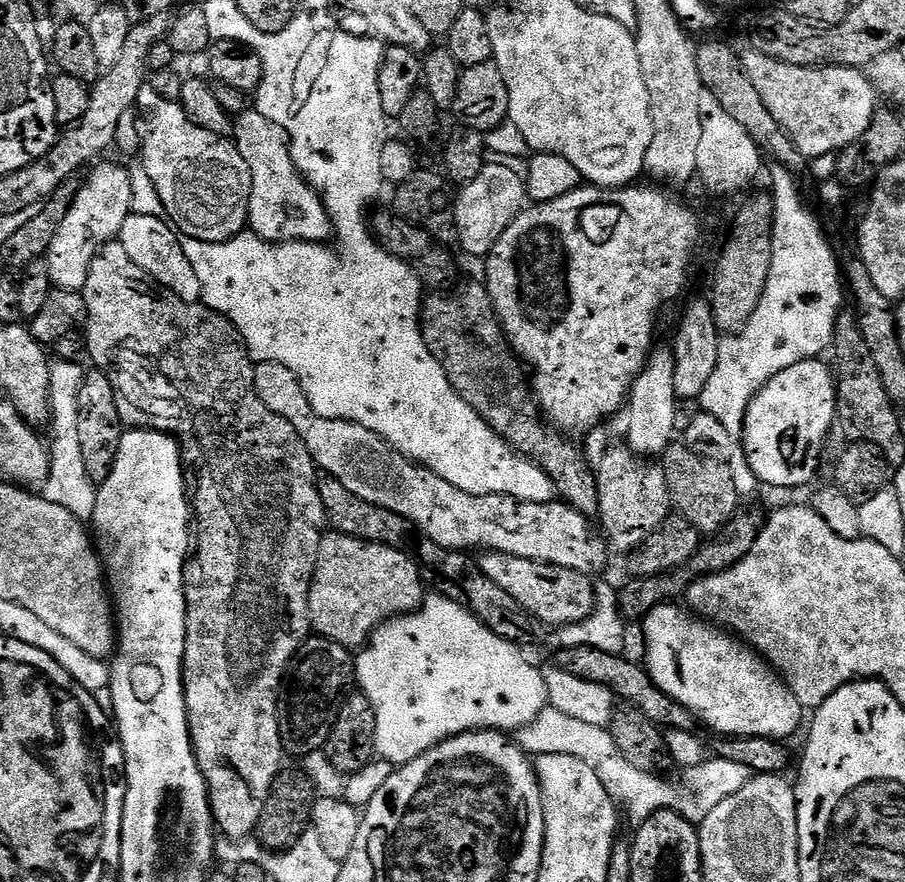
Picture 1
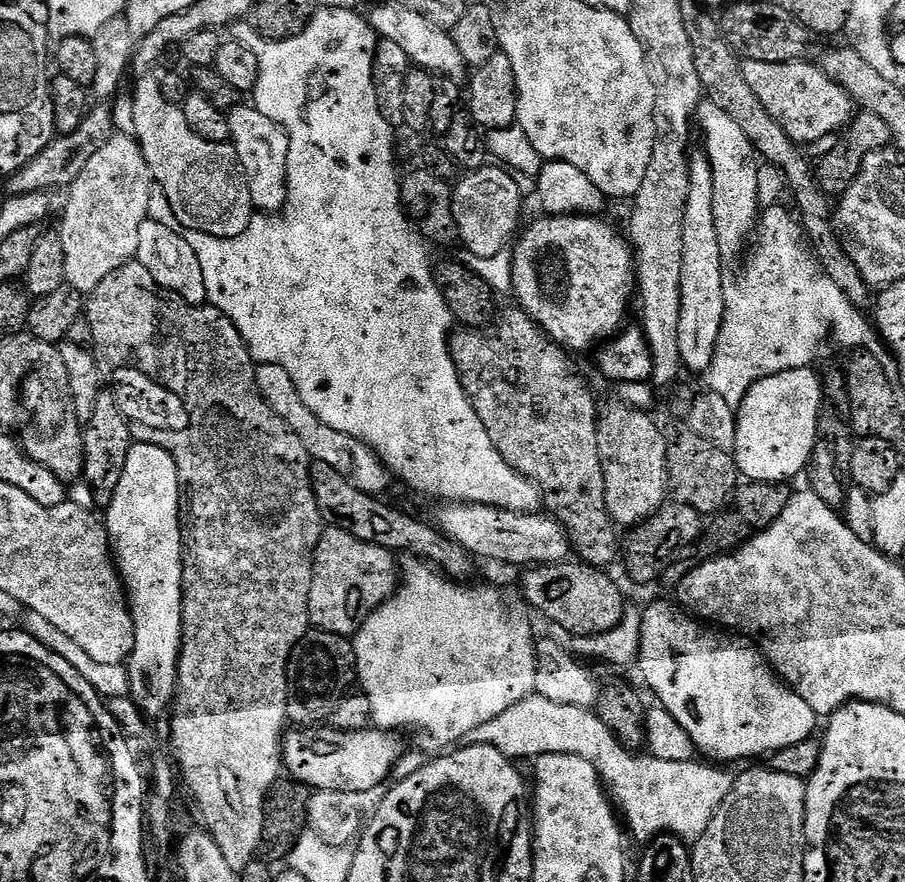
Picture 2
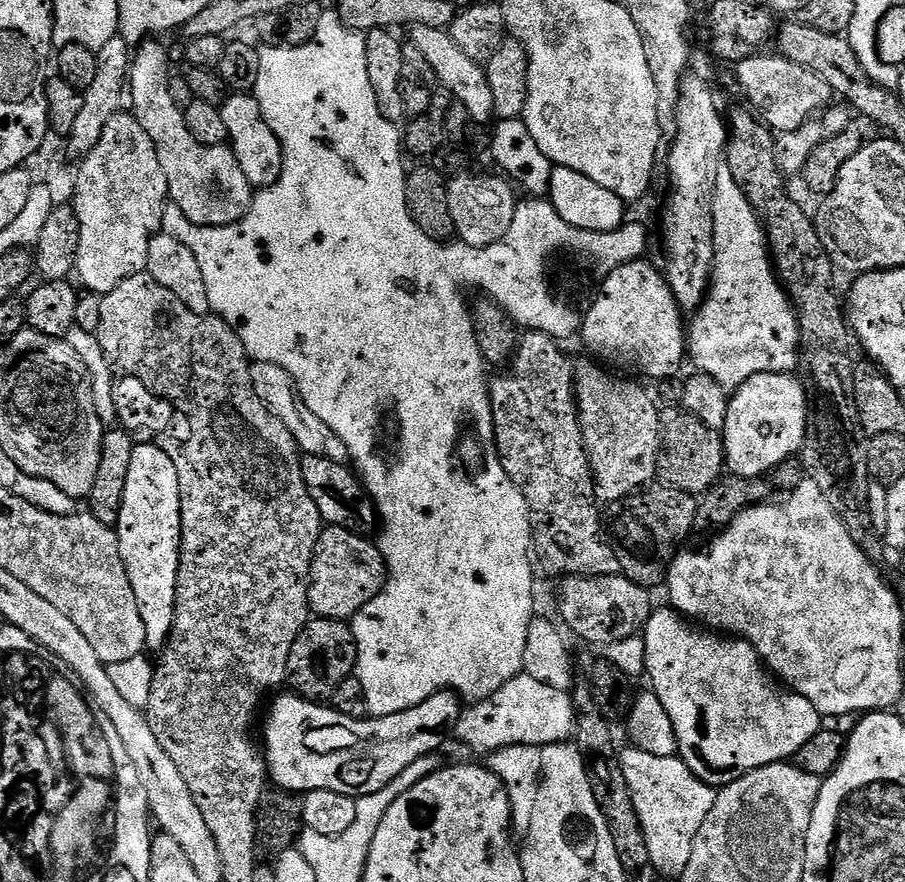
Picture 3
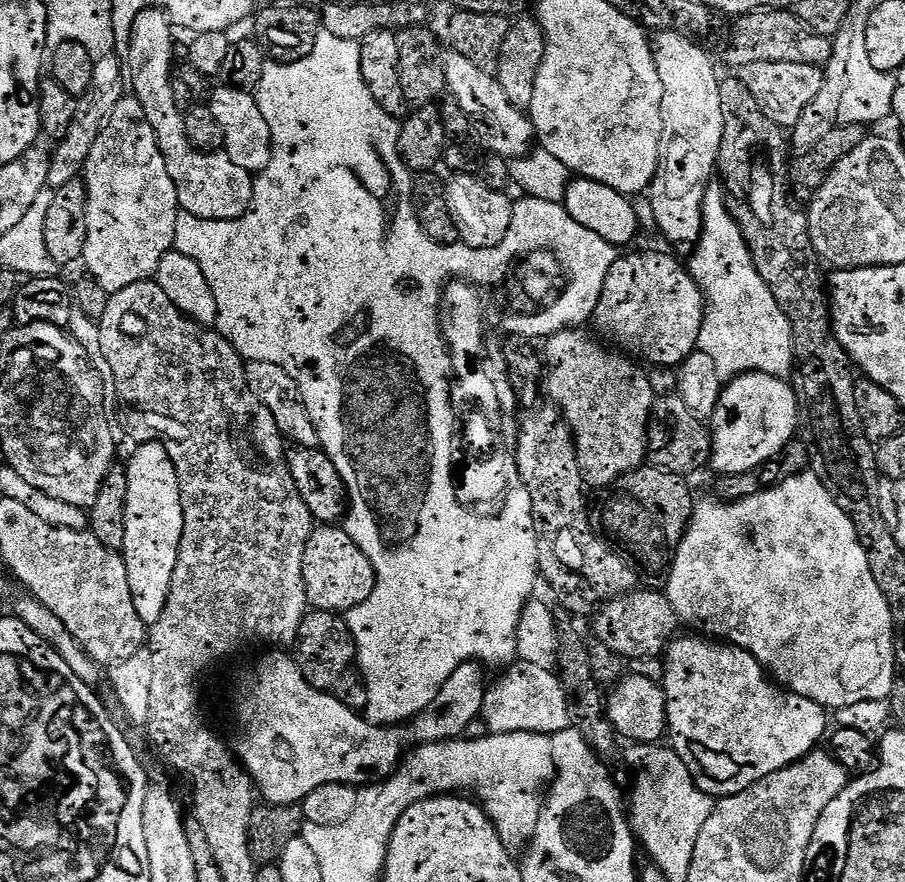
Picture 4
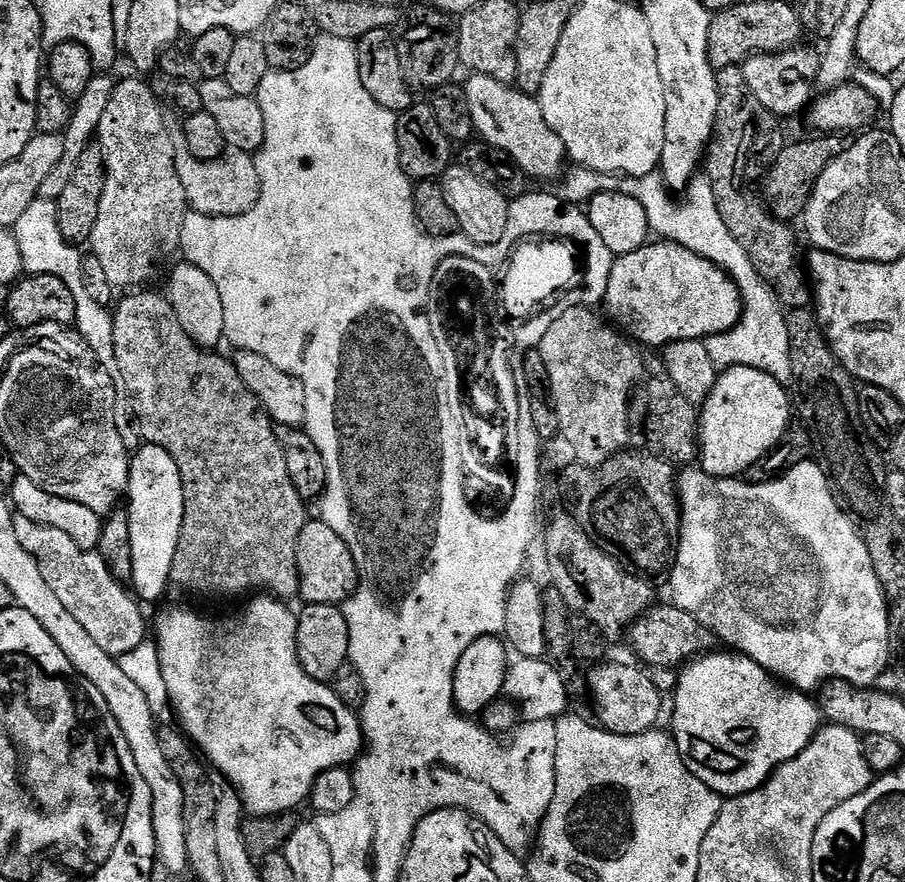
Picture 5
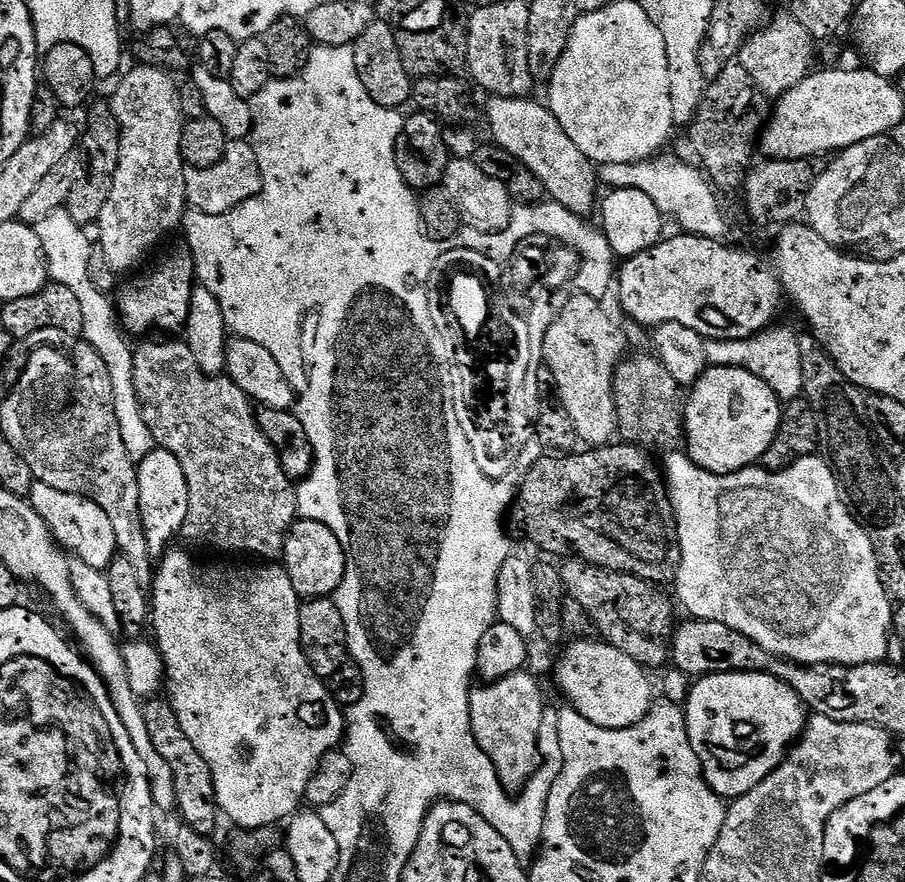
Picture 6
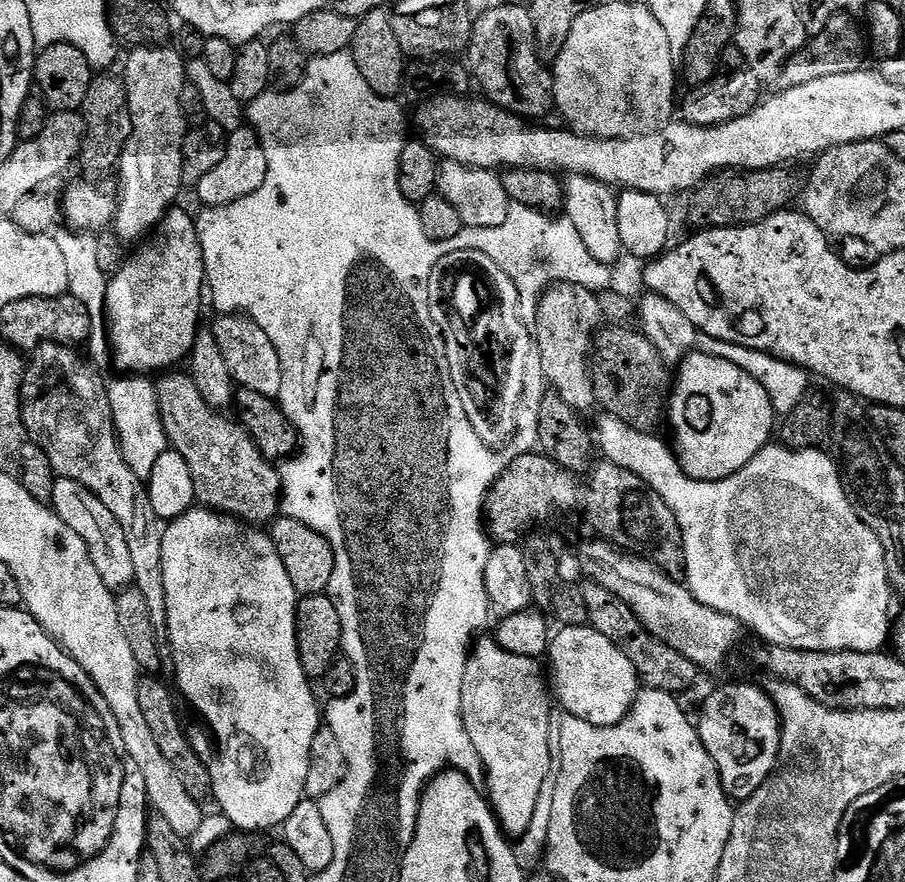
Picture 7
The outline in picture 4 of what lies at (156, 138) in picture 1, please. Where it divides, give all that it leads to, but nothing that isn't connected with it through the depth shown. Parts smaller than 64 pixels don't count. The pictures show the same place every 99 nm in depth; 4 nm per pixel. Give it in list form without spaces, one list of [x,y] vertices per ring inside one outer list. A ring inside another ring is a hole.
[[[147,8],[138,14],[138,18],[134,18],[134,26],[130,30],[130,42],[126,53],[126,68],[130,73],[130,92],[138,102],[142,102],[146,122],[150,122],[154,134],[158,138],[162,158],[166,158],[166,170],[170,170],[170,178],[174,178],[174,186],[178,190],[178,202],[181,209],[194,214],[200,220],[233,220],[246,214],[246,210],[250,206],[254,176],[253,173],[242,170],[242,166],[230,162],[230,158],[222,150],[202,152],[186,138],[184,113],[178,110],[178,106],[174,102],[172,32],[174,33],[172,19],[168,17],[167,12],[160,8]]]

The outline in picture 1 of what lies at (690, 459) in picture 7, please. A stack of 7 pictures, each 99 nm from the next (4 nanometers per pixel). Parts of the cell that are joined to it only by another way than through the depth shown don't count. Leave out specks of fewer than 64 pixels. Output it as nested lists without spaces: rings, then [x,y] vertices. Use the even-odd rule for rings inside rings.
[[[823,359],[803,360],[798,366],[774,374],[762,390],[750,402],[746,410],[744,435],[742,437],[742,456],[754,470],[761,485],[769,484],[772,488],[800,488],[816,476],[820,468],[820,455],[824,452],[824,443],[828,440],[828,431],[833,431],[836,424],[836,382],[831,367],[824,365]]]

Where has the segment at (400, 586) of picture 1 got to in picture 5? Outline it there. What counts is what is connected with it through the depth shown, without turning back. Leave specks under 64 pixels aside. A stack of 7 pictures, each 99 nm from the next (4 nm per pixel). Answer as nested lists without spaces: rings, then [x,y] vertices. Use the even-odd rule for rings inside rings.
[[[312,518],[302,526],[302,534],[298,534],[296,547],[298,558],[298,574],[300,575],[299,599],[304,604],[343,605],[352,597],[360,582],[360,571],[356,568],[354,554],[350,554],[350,546],[323,524],[320,519]]]

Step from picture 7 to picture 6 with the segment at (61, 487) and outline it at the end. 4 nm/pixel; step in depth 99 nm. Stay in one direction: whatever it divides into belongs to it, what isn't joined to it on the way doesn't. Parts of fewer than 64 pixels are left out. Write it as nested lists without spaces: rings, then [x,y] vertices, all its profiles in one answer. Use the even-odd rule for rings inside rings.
[[[33,483],[30,493],[32,509],[46,522],[57,544],[65,553],[86,562],[86,566],[106,570],[118,556],[114,525],[106,518],[106,510],[78,494],[54,490],[54,486]],[[73,552],[73,553],[72,553]]]

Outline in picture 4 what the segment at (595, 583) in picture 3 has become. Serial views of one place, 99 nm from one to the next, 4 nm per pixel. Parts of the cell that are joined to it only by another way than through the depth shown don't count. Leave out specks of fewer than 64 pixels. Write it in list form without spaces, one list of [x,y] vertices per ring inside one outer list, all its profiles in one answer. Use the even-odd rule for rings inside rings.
[[[663,591],[629,592],[627,596],[619,596],[608,601],[607,604],[601,604],[595,616],[595,639],[599,643],[610,646],[614,654],[623,656],[628,662],[651,656],[663,657],[668,645],[677,635],[676,627],[681,627],[682,624],[680,617],[676,615],[674,606],[668,601]]]

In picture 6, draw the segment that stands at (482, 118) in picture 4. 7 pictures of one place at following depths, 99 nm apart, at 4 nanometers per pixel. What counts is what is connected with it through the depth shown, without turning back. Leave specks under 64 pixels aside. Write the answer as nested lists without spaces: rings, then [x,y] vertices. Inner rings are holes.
[[[492,96],[488,104],[488,128],[492,131],[491,139],[514,158],[518,158],[544,184],[544,191],[550,197],[551,203],[566,206],[575,216],[585,218],[593,215],[598,204],[596,188],[598,189],[598,168],[592,161],[570,142],[570,134],[562,130],[558,118],[554,118],[551,108],[540,104],[536,98],[502,98]]]

